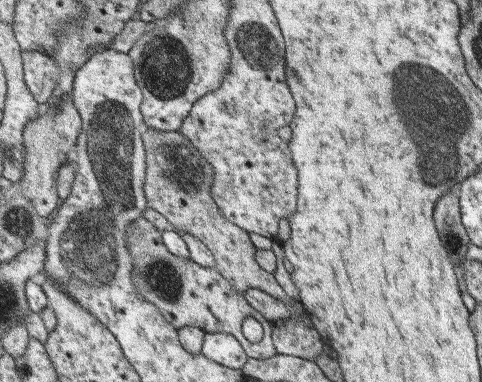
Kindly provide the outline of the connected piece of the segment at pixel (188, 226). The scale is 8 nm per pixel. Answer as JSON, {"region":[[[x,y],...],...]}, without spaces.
{"region":[[[146,127],[139,132],[145,144],[144,183],[142,186],[146,206],[164,216],[175,232],[190,234],[211,251],[217,271],[232,286],[234,291],[261,289],[277,300],[294,302],[277,284],[272,273],[265,272],[254,259],[255,247],[247,232],[229,223],[219,212],[210,193],[213,180],[211,165],[198,153],[195,145],[180,135],[180,132],[163,132]]]}

